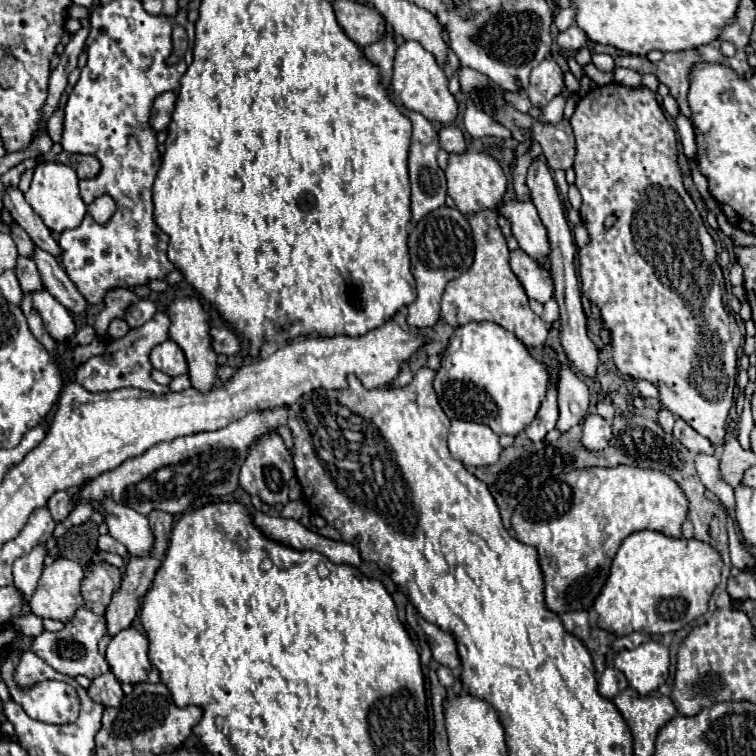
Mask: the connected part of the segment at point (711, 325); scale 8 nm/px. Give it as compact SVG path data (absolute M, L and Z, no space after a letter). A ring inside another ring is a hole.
M610 82L606 86L594 86L576 104L574 116L570 120L570 126L576 136L574 172L576 172L576 186L582 194L580 216L582 216L582 222L584 222L588 234L590 234L590 242L584 248L580 248L580 252L578 252L578 274L580 274L580 282L582 282L582 294L592 304L598 306L602 326L610 332L610 346L612 346L612 354L614 354L614 364L620 370L620 374L626 374L636 380L650 380L660 392L660 402L672 414L684 418L696 432L710 438L714 442L714 446L720 446L720 442L726 436L728 410L734 404L732 392L736 386L736 372L738 372L738 366L736 366L738 356L736 354L738 354L738 344L740 344L740 342L736 342L738 326L734 326L734 322L730 320L730 314L726 312L726 308L722 304L722 290L720 290L720 282L716 280L718 274L722 274L720 266L716 264L716 244L714 244L712 236L708 234L708 230L702 222L702 216L696 210L696 204L692 202L690 194L686 192L686 188L682 184L682 174L678 168L676 132L670 126L670 122L666 120L666 114L654 96L656 94L652 90L648 90L646 86L626 88L618 82ZM606 216L616 216L616 222L612 224L612 228L604 228Z

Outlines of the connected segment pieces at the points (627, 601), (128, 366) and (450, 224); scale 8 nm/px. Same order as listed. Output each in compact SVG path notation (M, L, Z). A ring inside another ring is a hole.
M642 530L634 532L624 538L620 550L616 552L610 576L592 606L598 614L598 624L602 630L612 632L616 636L628 636L630 632L644 632L644 634L666 634L684 628L686 624L694 622L708 610L708 600L714 588L720 582L720 568L722 560L714 548L700 540L686 540L686 538L668 538L662 532Z
M156 312L154 318L146 322L144 326L132 328L124 338L108 342L104 354L94 356L86 360L84 364L80 364L76 370L76 382L82 384L88 392L108 392L108 390L118 390L118 388L140 388L140 390L148 390L154 394L170 392L168 386L160 386L150 378L152 364L148 358L150 350L168 338L168 328L170 328L168 314Z
M442 206L430 212L416 226L410 226L408 234L408 254L410 270L416 280L416 300L408 304L406 322L410 328L432 328L440 320L440 298L446 284L462 276L474 260L474 242L468 220L456 210Z

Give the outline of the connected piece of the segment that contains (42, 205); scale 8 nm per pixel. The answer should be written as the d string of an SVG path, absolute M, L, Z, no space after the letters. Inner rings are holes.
M60 162L40 164L34 170L30 190L24 194L24 198L54 234L60 234L68 228L76 228L86 214L86 204L82 202L80 192L78 192L78 176L70 166L64 166Z

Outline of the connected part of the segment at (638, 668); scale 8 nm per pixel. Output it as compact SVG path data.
M660 642L640 644L638 648L618 652L614 658L614 668L624 672L630 688L640 694L658 690L660 684L668 678L668 648Z

